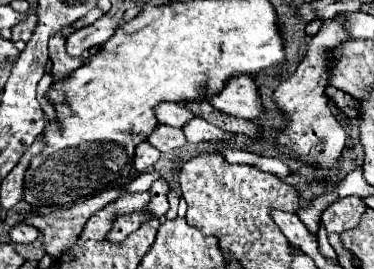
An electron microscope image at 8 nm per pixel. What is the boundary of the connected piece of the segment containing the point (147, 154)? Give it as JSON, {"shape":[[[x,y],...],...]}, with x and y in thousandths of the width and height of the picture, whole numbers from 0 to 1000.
{"shape":[[[380,528],[369,550],[364,550],[364,580],[358,580],[358,625],[369,639],[390,639],[401,632],[422,595],[428,595],[428,558],[417,558],[401,528]]]}

